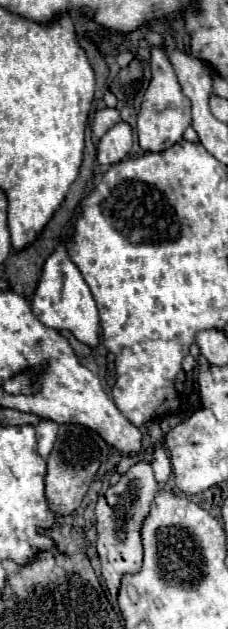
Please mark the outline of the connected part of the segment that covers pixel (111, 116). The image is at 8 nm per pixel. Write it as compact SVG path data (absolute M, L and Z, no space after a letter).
M102 108L102 110L96 110L92 114L92 120L88 124L90 132L92 132L92 142L98 144L98 140L116 124L120 122L120 114L116 108Z

